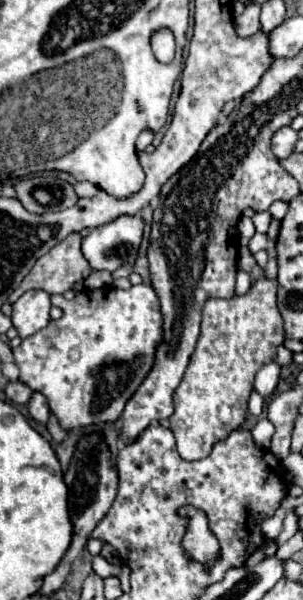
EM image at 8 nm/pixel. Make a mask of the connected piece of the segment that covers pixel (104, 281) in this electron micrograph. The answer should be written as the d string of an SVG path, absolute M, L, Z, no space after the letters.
M93 272L87 280L85 280L85 288L87 290L97 290L97 288L105 288L111 284L111 278L107 272Z

